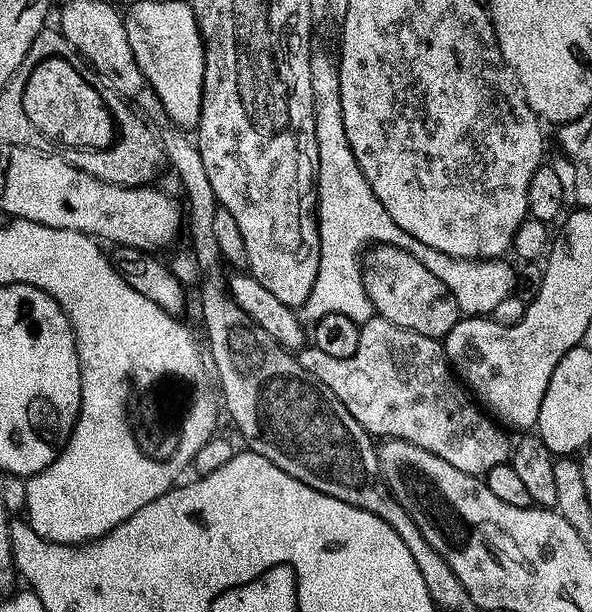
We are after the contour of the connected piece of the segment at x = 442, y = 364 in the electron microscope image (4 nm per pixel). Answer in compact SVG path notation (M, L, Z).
M373 315L369 321L360 325L358 351L354 351L354 355L350 355L350 359L334 359L330 355L326 355L326 351L315 347L305 347L299 350L298 359L302 363L302 367L306 367L306 371L310 371L310 375L314 375L314 379L322 379L322 383L326 383L326 387L330 387L330 391L334 391L334 395L338 395L338 399L344 404L346 411L350 411L350 415L354 415L354 419L358 419L358 423L362 423L362 427L368 433L371 433L373 438L400 438L408 440L412 444L417 444L418 447L425 448L426 451L432 452L440 459L444 459L460 471L468 472L470 475L479 478L483 478L494 467L505 464L514 452L513 442L511 440L508 442L507 435L509 436L509 434L477 404L473 394L458 380L452 365L449 364L447 355L444 353L443 344L437 338L427 337L418 331L407 329L406 327L398 327L394 323L390 323L390 319Z

